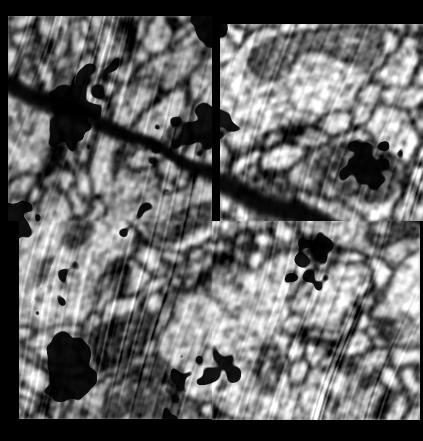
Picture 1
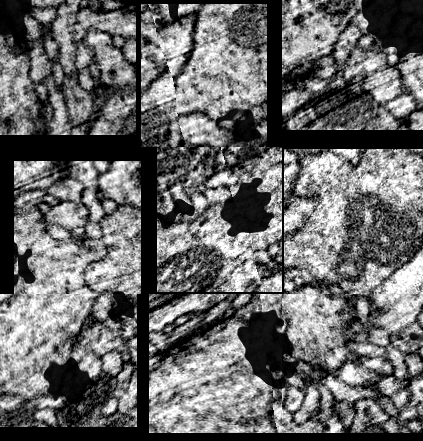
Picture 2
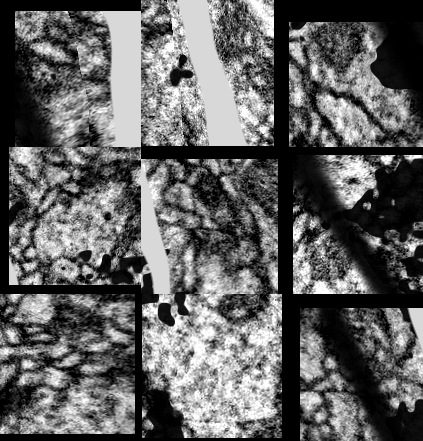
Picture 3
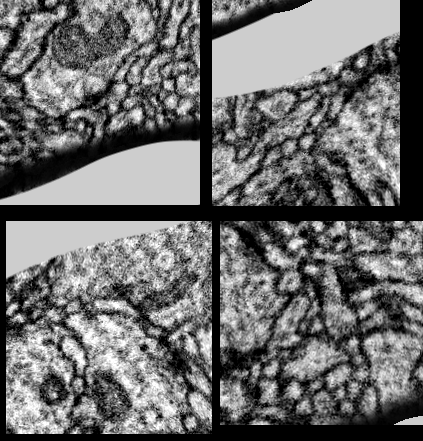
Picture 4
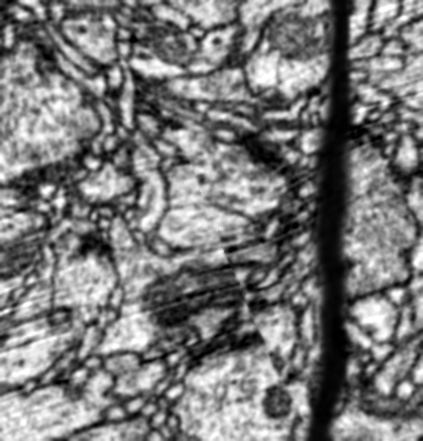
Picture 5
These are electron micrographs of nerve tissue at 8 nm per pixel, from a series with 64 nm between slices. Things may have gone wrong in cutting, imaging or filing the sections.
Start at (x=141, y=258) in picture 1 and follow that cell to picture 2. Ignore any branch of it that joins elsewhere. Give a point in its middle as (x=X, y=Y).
(x=102, y=311)

